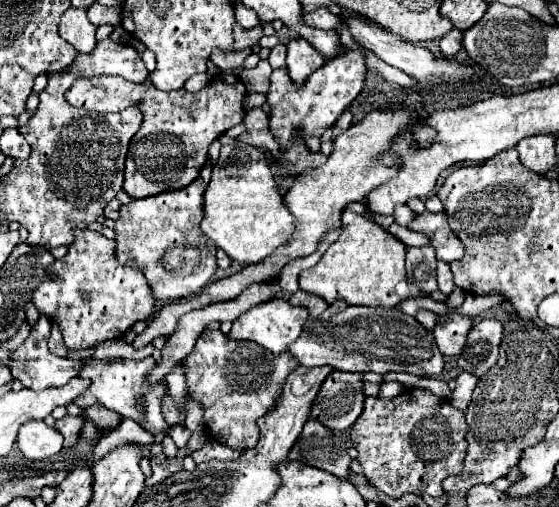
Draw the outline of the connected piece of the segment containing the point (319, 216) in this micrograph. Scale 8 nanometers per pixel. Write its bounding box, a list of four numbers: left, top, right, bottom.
[133,109,435,349]

